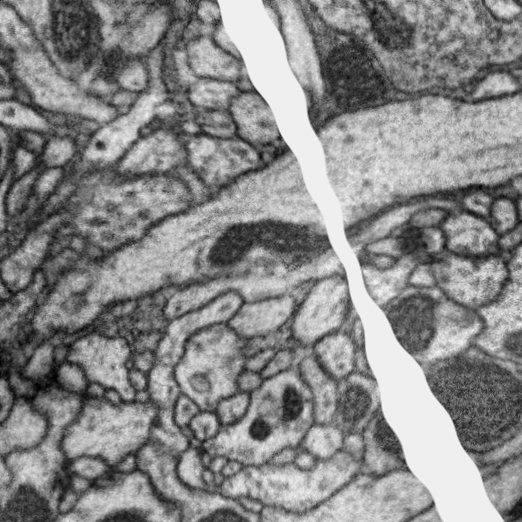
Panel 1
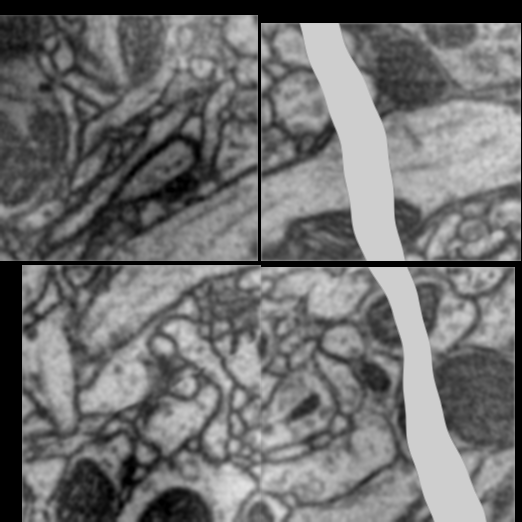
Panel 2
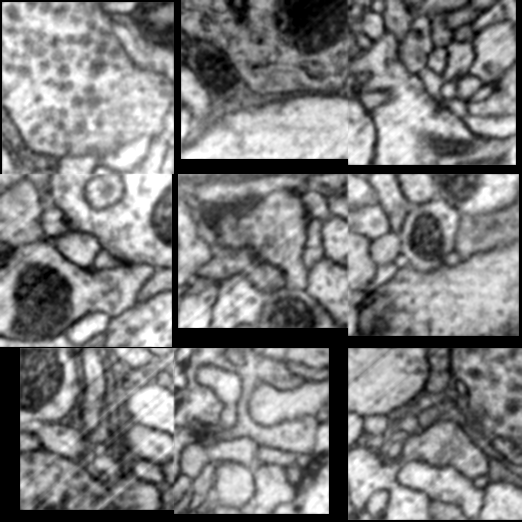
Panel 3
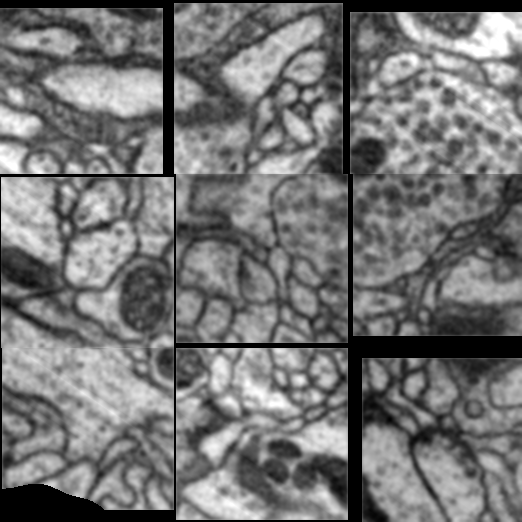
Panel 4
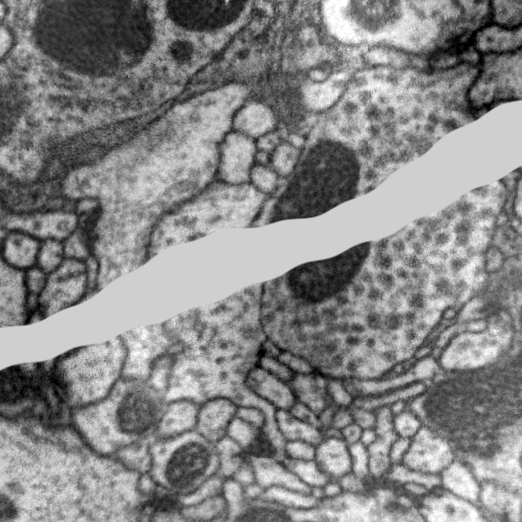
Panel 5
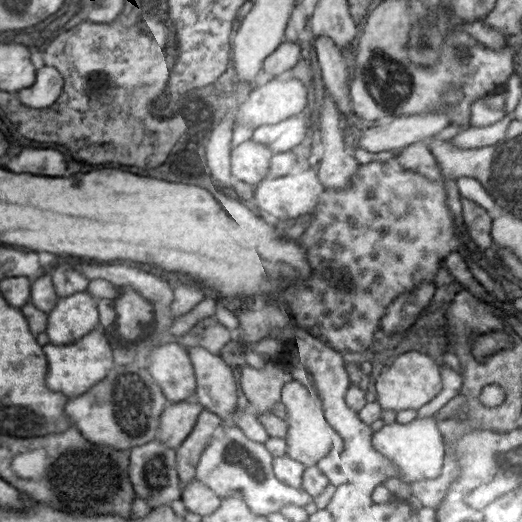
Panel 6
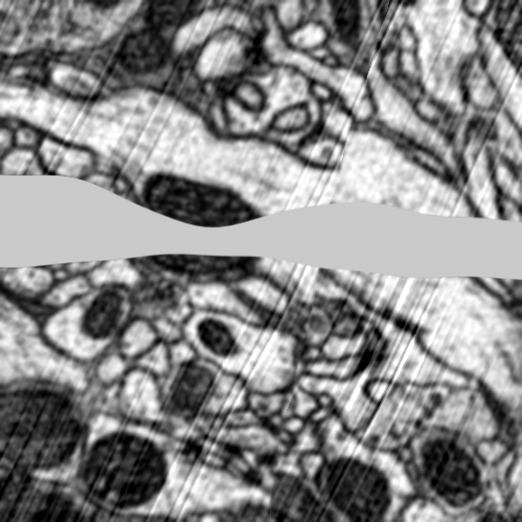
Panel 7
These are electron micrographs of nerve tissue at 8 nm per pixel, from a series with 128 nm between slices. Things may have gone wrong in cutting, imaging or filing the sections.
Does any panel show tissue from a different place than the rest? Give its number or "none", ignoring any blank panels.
none

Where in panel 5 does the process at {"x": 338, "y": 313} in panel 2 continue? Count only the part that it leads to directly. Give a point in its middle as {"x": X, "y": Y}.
{"x": 269, "y": 386}

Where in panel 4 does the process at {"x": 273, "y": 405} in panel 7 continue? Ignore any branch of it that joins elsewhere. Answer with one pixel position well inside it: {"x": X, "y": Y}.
{"x": 381, "y": 379}

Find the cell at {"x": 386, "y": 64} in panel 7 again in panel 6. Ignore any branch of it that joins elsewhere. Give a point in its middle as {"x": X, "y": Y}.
{"x": 472, "y": 190}

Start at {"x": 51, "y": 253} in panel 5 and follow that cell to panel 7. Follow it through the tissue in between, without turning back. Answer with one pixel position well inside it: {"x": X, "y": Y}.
{"x": 1, "y": 141}

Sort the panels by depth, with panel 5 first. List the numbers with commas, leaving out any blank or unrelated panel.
5, 4, 3, 6, 1, 2, 7

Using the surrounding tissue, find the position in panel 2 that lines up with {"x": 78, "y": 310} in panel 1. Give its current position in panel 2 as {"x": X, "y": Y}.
{"x": 150, "y": 287}

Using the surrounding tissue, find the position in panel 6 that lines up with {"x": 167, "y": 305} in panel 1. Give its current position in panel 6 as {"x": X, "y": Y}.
{"x": 339, "y": 335}

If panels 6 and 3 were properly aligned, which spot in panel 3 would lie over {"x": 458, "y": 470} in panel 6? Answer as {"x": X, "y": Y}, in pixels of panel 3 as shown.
{"x": 271, "y": 426}

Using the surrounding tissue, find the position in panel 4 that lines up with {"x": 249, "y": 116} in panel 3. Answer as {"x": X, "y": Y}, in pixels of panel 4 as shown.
{"x": 209, "y": 72}

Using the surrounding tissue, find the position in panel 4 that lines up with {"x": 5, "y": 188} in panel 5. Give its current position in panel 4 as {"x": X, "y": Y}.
{"x": 35, "y": 117}

